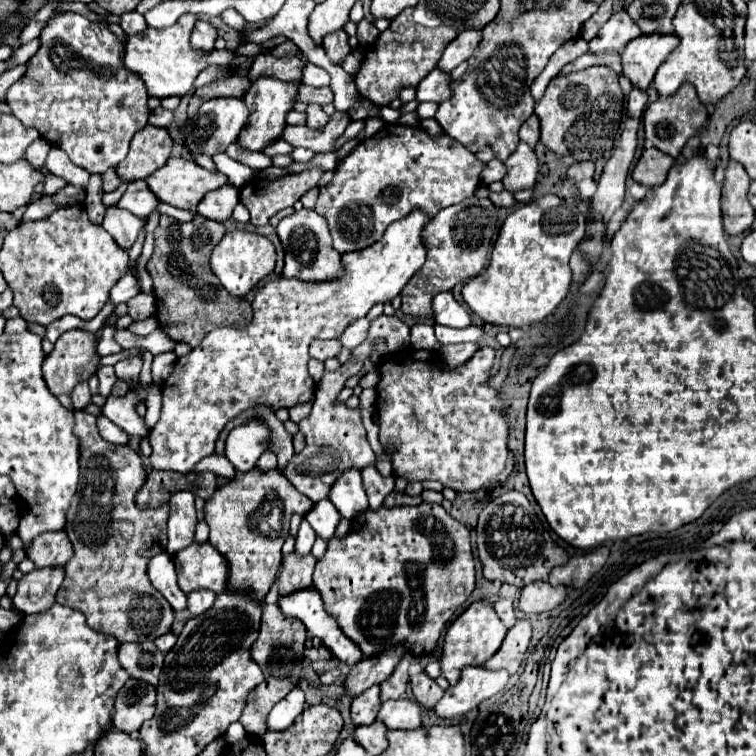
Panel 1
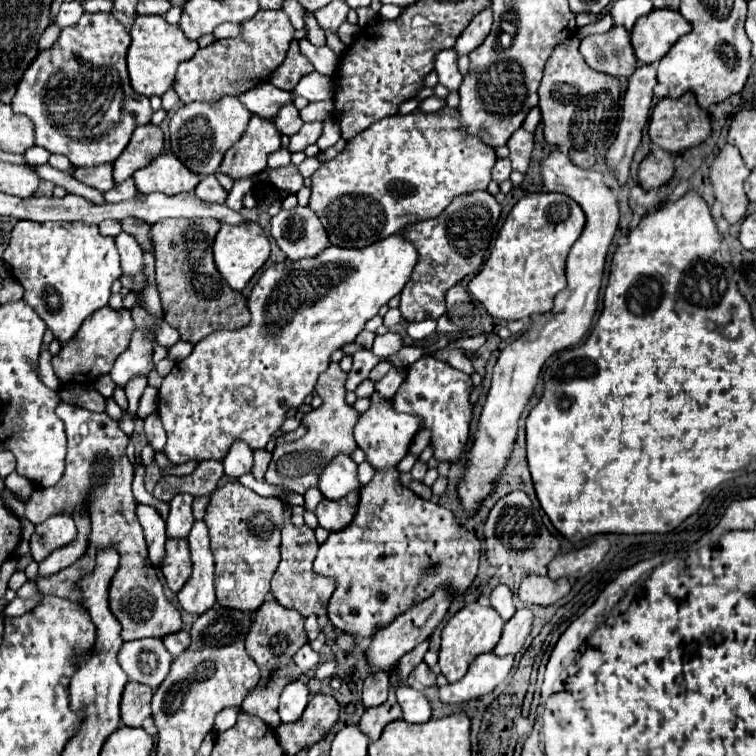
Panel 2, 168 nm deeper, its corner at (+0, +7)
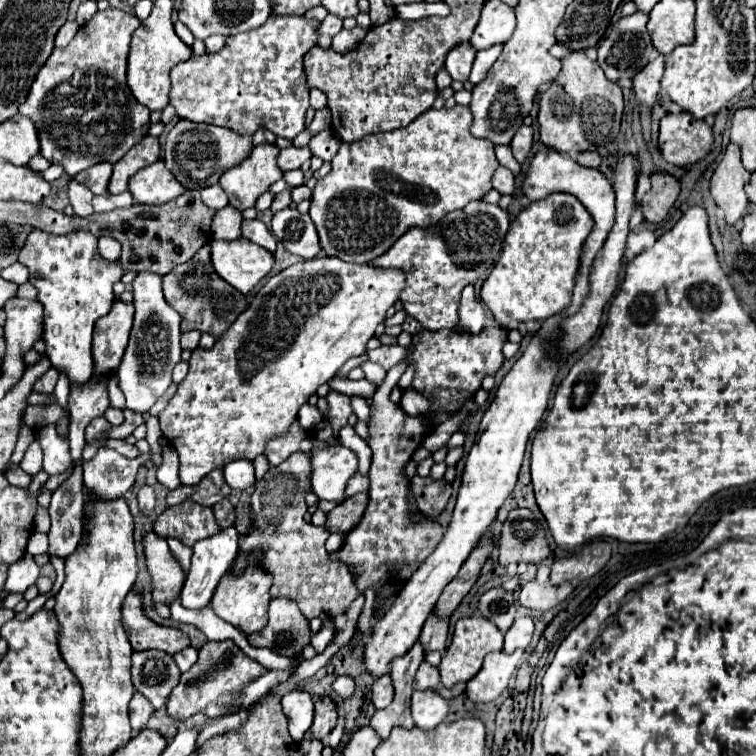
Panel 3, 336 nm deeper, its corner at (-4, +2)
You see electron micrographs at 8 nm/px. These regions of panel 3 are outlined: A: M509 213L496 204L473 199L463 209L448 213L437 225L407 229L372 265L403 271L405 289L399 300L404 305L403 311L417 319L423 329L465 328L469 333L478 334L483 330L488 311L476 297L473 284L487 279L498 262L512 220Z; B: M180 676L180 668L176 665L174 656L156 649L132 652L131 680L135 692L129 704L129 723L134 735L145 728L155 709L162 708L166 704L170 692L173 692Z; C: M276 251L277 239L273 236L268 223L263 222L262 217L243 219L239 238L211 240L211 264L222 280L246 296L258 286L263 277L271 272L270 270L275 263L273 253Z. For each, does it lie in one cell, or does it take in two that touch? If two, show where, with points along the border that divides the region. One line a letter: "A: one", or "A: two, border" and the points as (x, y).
A: two, border (472, 284), (468, 284), (459, 296), (455, 328)
B: two, border (135, 690), (145, 698), (155, 708)
C: two, border (241, 236), (243, 235), (263, 246), (272, 254)

